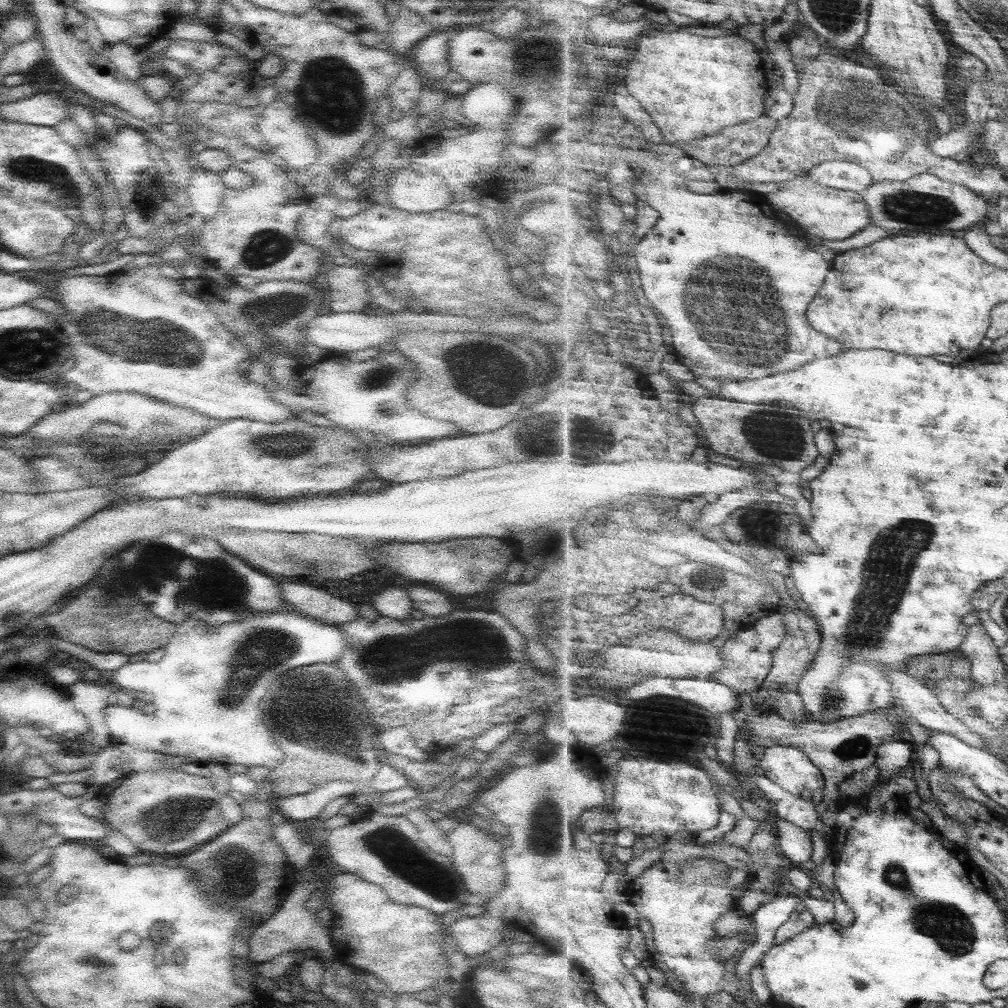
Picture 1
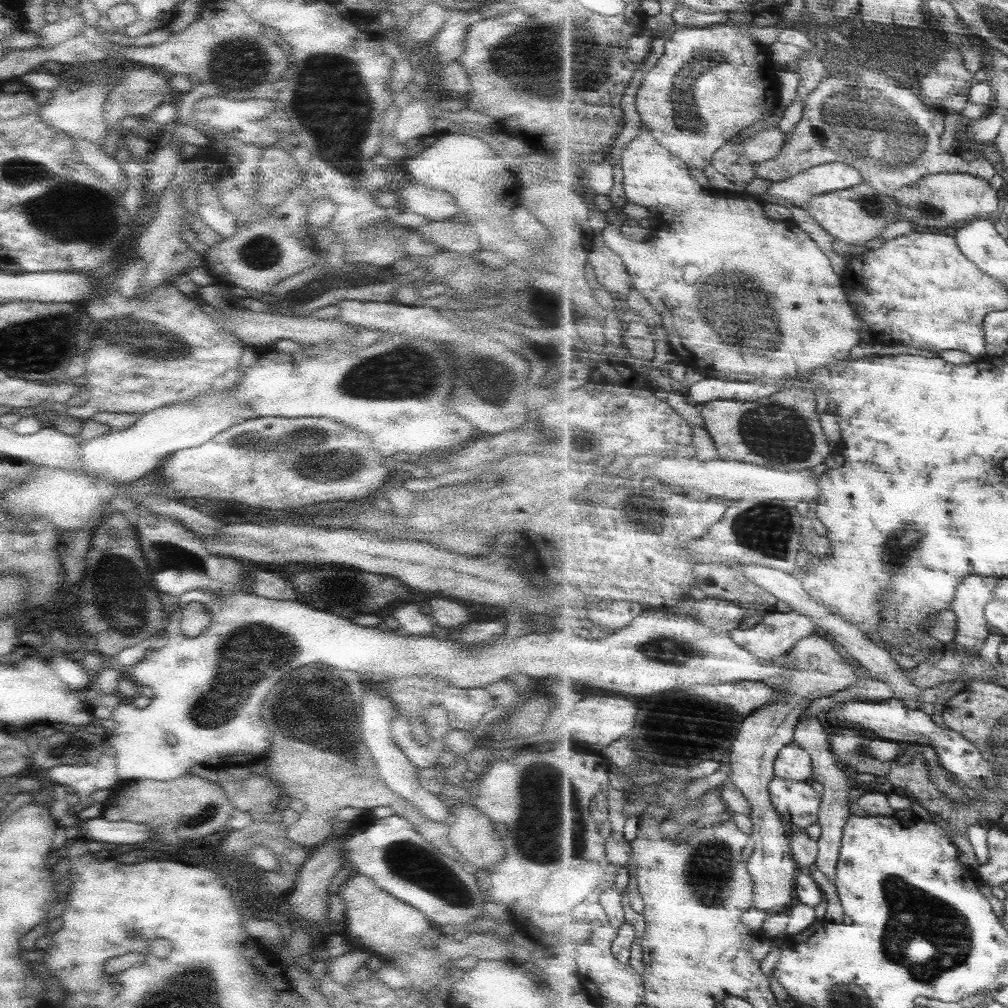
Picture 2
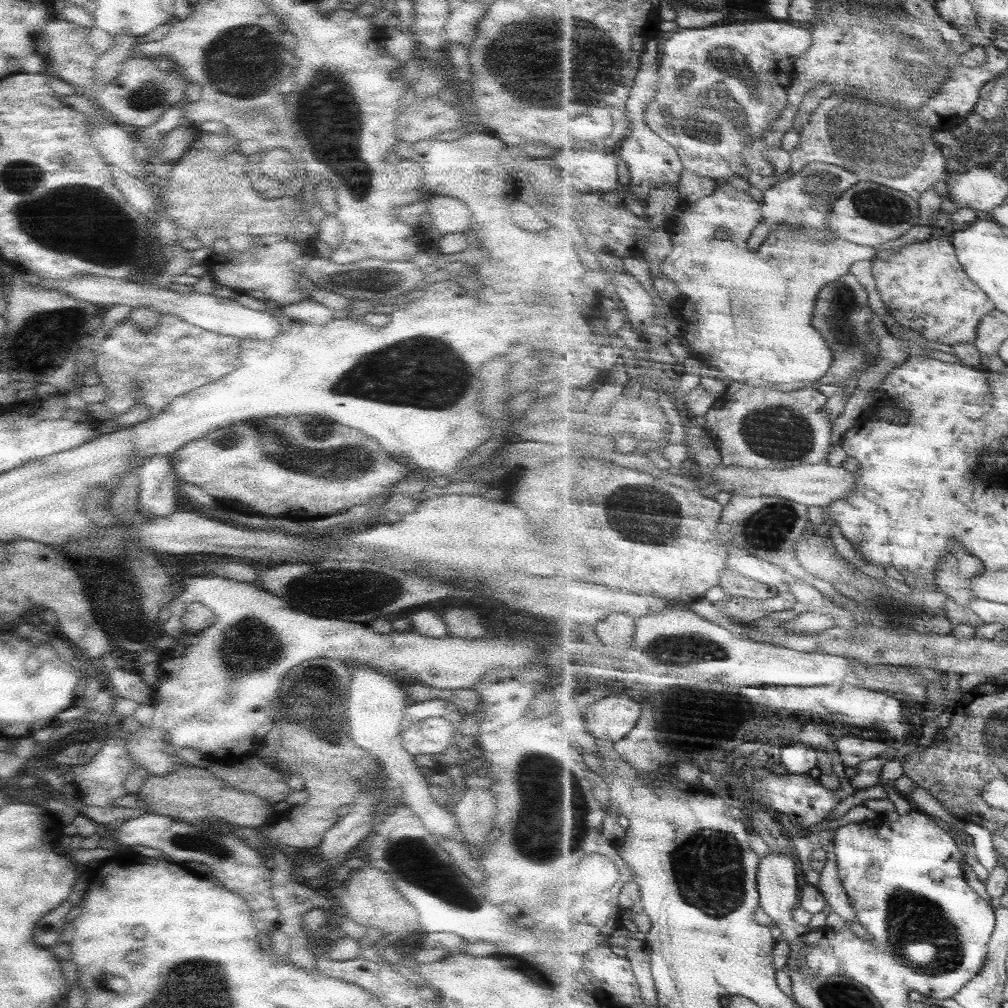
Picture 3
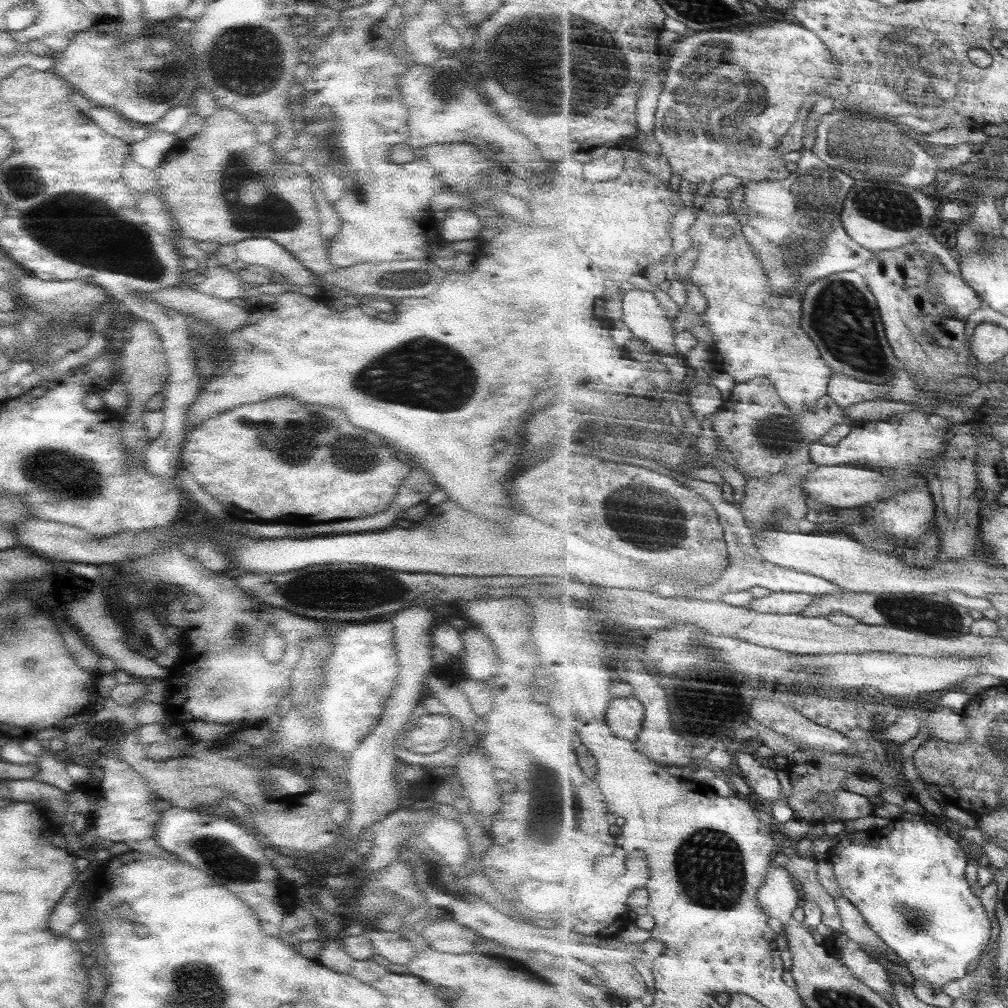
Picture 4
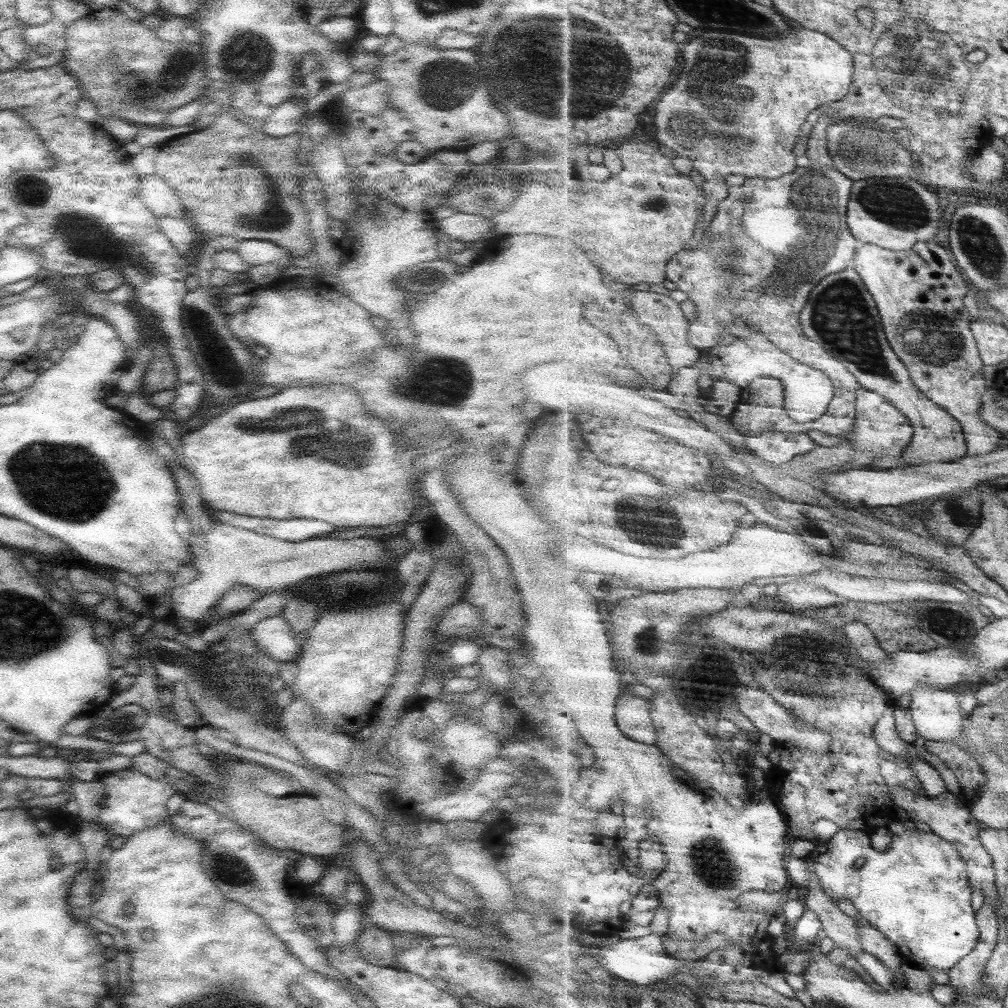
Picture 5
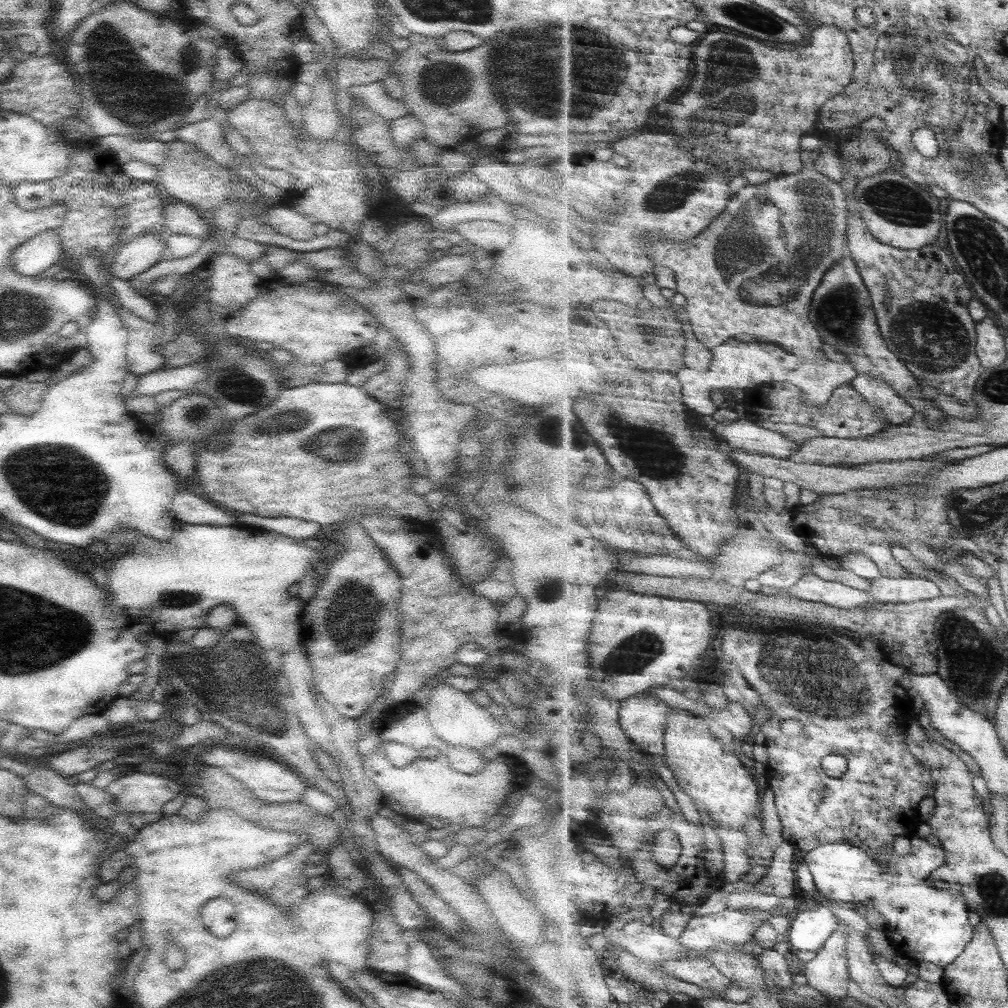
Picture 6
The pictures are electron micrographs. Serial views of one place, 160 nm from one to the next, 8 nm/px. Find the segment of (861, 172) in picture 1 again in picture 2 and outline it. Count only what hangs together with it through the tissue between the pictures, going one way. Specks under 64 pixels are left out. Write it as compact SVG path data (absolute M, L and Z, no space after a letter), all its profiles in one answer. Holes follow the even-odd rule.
M842 161L820 164L790 179L772 183L767 192L776 198L805 208L817 195L842 191L863 183L859 169Z

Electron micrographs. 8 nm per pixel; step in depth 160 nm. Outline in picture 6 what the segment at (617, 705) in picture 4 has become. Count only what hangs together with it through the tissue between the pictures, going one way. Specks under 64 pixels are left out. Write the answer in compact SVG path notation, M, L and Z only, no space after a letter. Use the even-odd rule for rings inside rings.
M649 694L621 702L620 724L627 738L646 754L664 756L664 736L674 709Z

